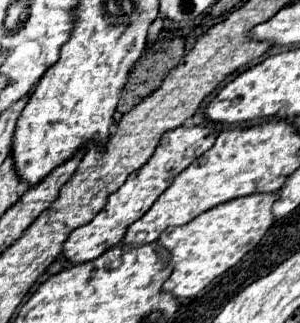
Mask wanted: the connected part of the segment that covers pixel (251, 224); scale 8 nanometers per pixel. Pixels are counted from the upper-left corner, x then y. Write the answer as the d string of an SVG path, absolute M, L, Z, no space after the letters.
M253 194L243 198L233 198L229 202L223 202L191 222L175 228L167 228L159 234L159 244L167 246L171 252L173 272L163 282L163 292L173 294L177 300L197 296L205 286L210 285L219 274L227 272L251 246L259 244L259 238L263 238L265 230L273 224L271 204L275 202L275 194Z

